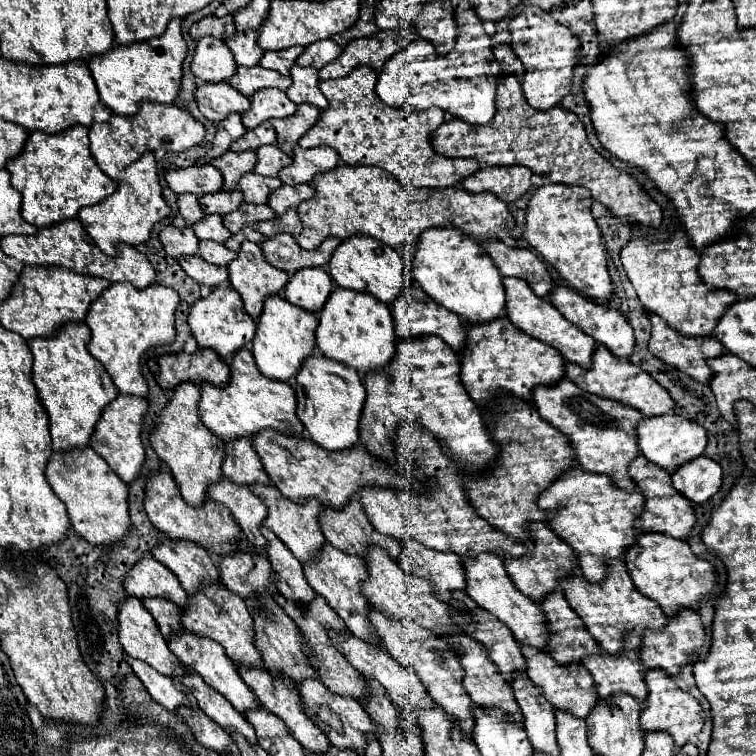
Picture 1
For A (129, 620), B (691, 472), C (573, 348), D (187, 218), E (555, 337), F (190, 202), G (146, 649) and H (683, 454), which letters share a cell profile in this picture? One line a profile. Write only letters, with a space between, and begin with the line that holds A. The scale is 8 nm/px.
A G
B
C E
D F
H

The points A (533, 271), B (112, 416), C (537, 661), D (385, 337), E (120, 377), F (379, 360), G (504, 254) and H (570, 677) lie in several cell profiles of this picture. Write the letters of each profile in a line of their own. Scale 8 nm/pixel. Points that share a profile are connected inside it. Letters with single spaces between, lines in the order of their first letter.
A G
B
C H
D F
E

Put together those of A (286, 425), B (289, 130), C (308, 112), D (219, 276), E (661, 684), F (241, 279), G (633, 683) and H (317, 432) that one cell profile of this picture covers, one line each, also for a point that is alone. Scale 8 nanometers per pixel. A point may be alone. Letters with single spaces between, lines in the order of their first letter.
A
B C
D
E
F
G
H

